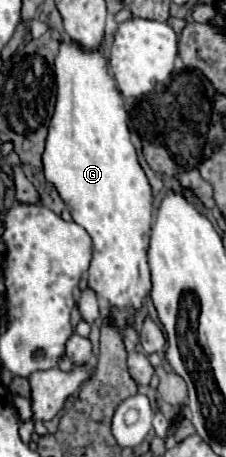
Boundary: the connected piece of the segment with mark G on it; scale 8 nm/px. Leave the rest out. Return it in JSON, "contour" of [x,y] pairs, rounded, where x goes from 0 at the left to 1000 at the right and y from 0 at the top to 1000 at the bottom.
{"contour":[[[336,92],[265,101],[248,123],[248,175],[257,214],[248,241],[221,263],[212,306],[195,328],[195,381],[319,455],[319,481],[389,503],[416,530],[416,565],[389,591],[389,626],[522,674],[619,674],[664,639],[655,591],[655,525],[673,490],[673,416],[637,372],[611,359],[602,328],[575,311],[558,245],[540,236],[540,210],[504,188],[469,153],[469,127],[451,109],[381,114]]]}

